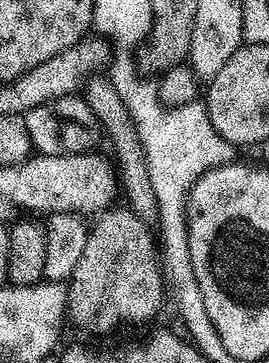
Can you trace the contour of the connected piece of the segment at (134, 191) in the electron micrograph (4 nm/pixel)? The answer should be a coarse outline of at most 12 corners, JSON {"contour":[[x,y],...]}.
{"contour":[[108,76],[83,97],[113,143],[128,208],[154,222],[158,201],[130,111]]}

